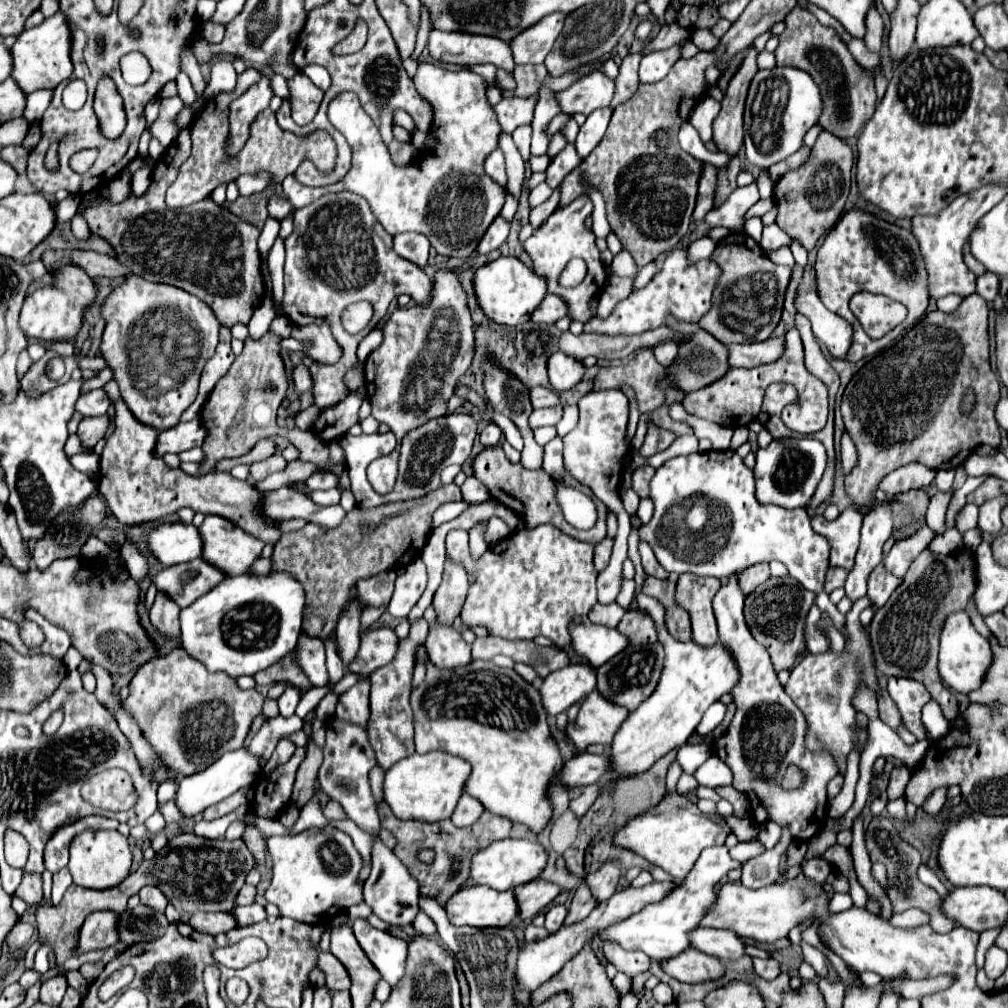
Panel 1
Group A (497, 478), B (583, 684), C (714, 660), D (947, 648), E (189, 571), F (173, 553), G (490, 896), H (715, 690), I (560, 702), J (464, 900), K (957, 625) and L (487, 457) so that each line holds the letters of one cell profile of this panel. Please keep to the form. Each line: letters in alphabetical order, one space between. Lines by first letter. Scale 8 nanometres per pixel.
A L
B I
C H
D K
E
F
G J

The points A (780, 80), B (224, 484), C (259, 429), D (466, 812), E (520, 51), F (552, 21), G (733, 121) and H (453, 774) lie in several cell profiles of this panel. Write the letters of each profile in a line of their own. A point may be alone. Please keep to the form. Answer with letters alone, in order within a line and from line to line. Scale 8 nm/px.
A
B
C
D
E F
G
H

